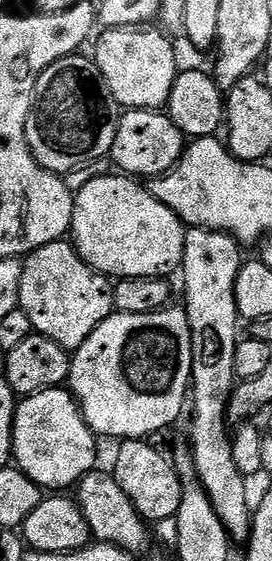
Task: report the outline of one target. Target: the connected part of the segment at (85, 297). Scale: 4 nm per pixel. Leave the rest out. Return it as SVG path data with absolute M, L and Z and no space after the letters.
M70 242L50 243L41 249L32 251L23 259L19 307L29 317L32 328L38 334L57 341L57 345L61 345L67 351L74 353L87 340L89 333L93 333L93 329L97 329L97 325L101 325L101 321L108 319L115 311L115 302L111 292L112 286L112 280L108 276L94 271L80 257Z

